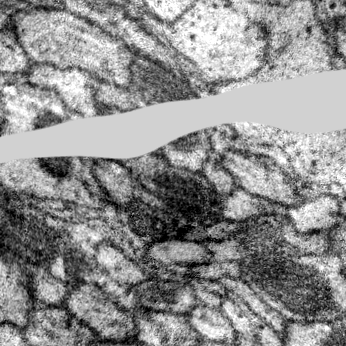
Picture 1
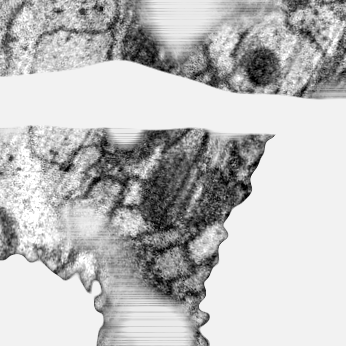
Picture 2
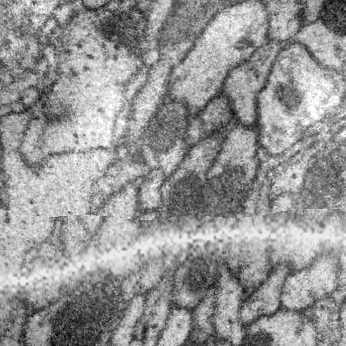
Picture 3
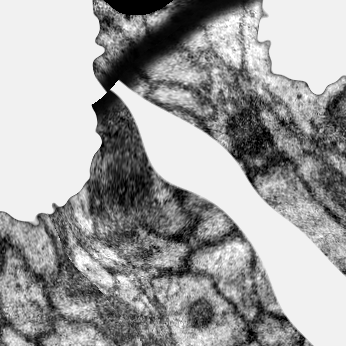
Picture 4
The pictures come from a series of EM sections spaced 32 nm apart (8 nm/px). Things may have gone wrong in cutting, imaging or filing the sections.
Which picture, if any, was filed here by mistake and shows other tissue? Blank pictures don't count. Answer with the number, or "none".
none

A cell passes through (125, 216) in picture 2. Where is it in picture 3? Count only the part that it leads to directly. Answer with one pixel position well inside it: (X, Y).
(119, 226)

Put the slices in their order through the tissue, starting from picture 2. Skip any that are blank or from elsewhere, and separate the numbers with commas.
2, 1, 4, 3

